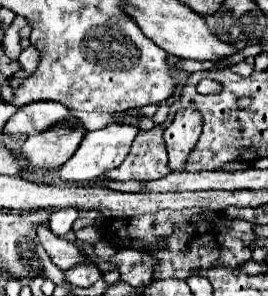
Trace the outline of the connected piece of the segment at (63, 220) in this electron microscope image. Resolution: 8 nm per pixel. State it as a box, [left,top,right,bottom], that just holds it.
[48,210,78,236]

